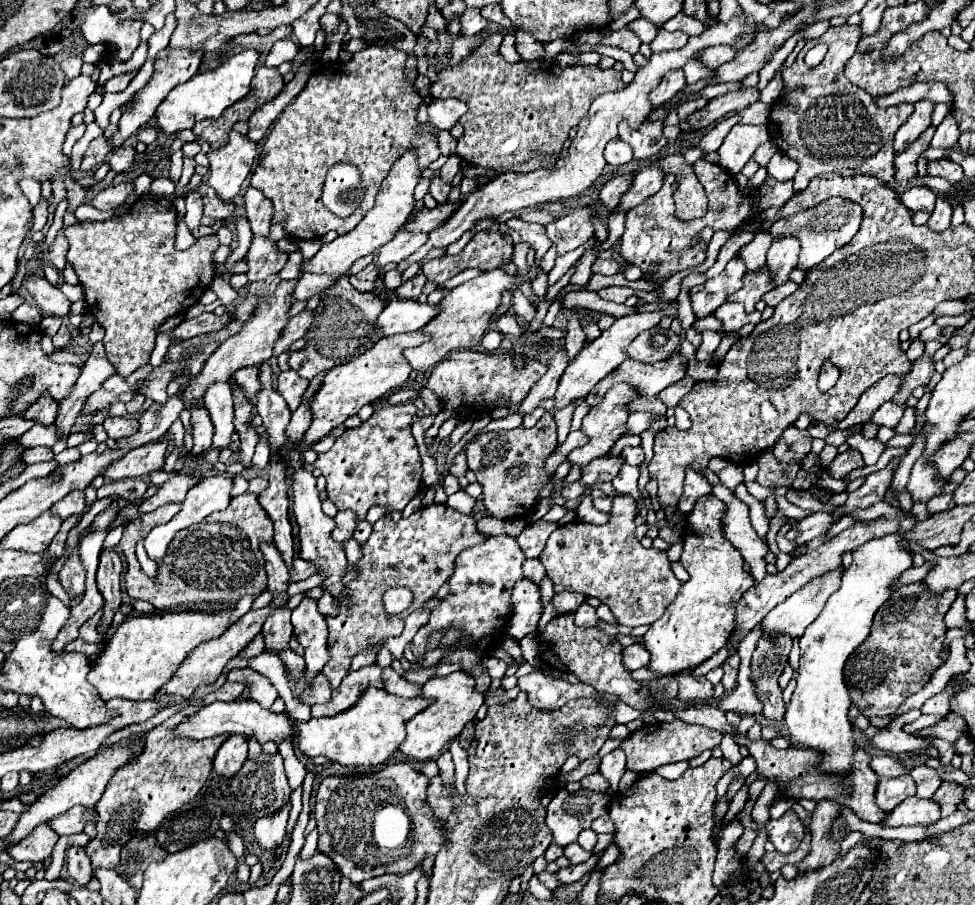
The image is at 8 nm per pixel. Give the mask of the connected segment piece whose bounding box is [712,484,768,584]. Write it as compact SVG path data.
M724 484L712 486L712 494L718 500L722 500L726 506L724 516L722 516L724 536L732 542L732 546L750 564L752 576L757 584L760 583L764 579L764 572L766 572L764 556L768 554L768 546L754 532L750 518L748 518L748 506L744 502L740 502Z

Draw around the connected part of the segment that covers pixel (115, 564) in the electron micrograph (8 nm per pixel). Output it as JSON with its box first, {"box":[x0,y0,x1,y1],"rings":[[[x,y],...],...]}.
{"box":[98,548,122,634],"rings":[[[104,548],[100,554],[100,564],[98,564],[98,590],[104,596],[104,614],[100,622],[100,632],[106,634],[106,628],[112,622],[114,612],[122,604],[122,592],[120,592],[120,580],[122,580],[122,560],[120,554],[114,548]]]}

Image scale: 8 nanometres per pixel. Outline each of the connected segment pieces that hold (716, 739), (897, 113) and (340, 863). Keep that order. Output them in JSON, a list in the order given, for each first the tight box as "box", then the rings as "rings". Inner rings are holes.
[{"box":[620,720,722,774],"rings":[[[674,720],[674,722],[656,722],[656,724],[646,724],[640,730],[632,732],[622,744],[620,750],[624,750],[626,754],[626,768],[636,772],[636,774],[644,774],[650,770],[656,770],[658,766],[670,764],[670,762],[680,762],[680,760],[692,760],[694,756],[698,756],[702,750],[712,750],[720,744],[722,734],[706,728],[706,726],[698,726],[698,724],[688,724],[682,720]]]},{"box":[768,24,914,192],"rings":[[[844,24],[828,28],[818,40],[806,42],[796,62],[790,68],[782,70],[784,84],[804,84],[804,90],[778,98],[772,104],[768,126],[778,150],[798,162],[794,182],[796,192],[802,192],[812,178],[826,172],[834,172],[840,176],[870,174],[880,182],[894,180],[896,168],[892,138],[896,130],[908,120],[914,106],[900,104],[894,108],[878,108],[868,92],[848,82],[848,78],[844,76],[844,64],[856,52],[858,40],[860,30],[856,30],[856,26]],[[818,42],[824,42],[828,46],[828,54],[816,68],[810,68],[804,64],[804,54]]]},{"box":[316,762,444,882],"rings":[[[408,762],[386,766],[382,772],[356,774],[356,776],[328,776],[320,782],[316,792],[316,822],[318,822],[318,852],[326,854],[340,874],[352,882],[362,882],[382,874],[404,874],[422,862],[424,874],[430,876],[434,856],[444,844],[442,824],[434,818],[426,802],[426,788],[430,780],[414,770]]]}]

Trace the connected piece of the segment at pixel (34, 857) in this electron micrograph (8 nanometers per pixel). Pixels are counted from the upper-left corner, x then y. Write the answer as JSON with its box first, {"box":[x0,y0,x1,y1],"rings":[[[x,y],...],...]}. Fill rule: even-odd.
{"box":[8,824,60,862],"rings":[[[40,824],[28,838],[18,842],[16,846],[10,846],[8,854],[18,862],[20,860],[44,862],[46,858],[52,856],[52,850],[54,850],[58,838],[60,836],[54,830],[50,830],[46,824]]]}

